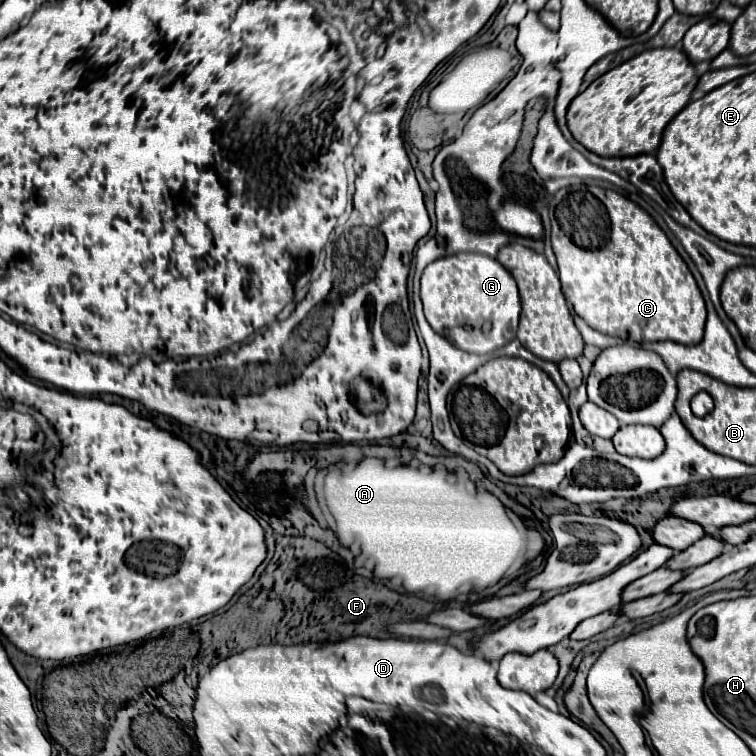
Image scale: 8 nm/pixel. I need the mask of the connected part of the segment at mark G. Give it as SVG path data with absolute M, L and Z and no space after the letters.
M458 253L432 261L422 273L424 315L434 331L454 347L470 353L492 353L516 337L520 320L520 295L514 277L492 257Z

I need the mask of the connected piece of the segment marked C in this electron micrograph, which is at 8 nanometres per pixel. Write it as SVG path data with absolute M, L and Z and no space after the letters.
M572 185L560 189L550 203L552 247L558 261L558 275L566 299L574 311L596 331L624 341L678 341L696 345L702 341L706 323L706 305L700 289L658 223L636 203L612 189L594 185Z

